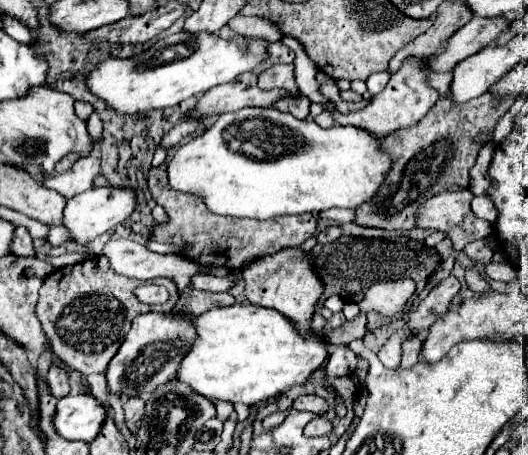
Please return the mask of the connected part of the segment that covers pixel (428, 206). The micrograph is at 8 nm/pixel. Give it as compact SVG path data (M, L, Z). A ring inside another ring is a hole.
M462 190L462 192L442 192L442 194L436 194L432 196L430 200L426 200L418 210L416 210L416 228L430 228L430 230L440 230L440 232L446 232L452 240L454 250L456 252L462 252L466 244L474 242L474 240L480 240L480 238L486 238L490 236L494 230L492 230L492 224L482 220L482 218L476 218L474 212L470 210L470 202L472 202L472 192L470 190Z

